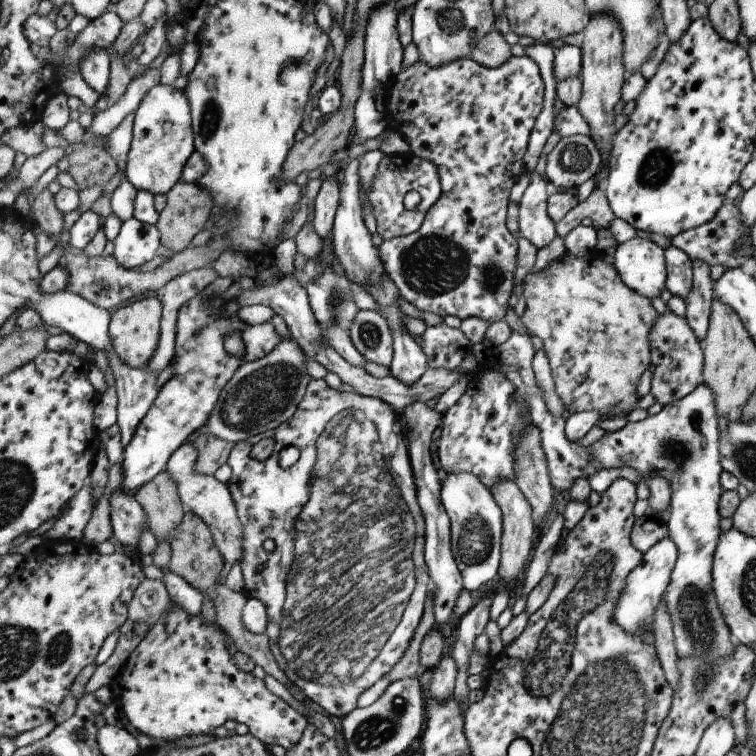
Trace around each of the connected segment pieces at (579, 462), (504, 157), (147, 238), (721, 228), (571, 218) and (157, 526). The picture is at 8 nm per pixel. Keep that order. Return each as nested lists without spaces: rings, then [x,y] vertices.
[[[512,330],[506,341],[491,349],[490,358],[499,364],[519,367],[516,371],[526,386],[525,400],[530,404],[530,418],[542,432],[542,443],[548,456],[548,465],[555,490],[569,491],[578,478],[585,477],[587,479],[593,472],[597,472],[601,468],[633,467],[641,472],[641,481],[645,483],[648,482],[651,475],[660,474],[670,484],[671,490],[669,508],[664,517],[667,535],[676,543],[676,548],[679,551],[679,557],[674,562],[670,574],[667,594],[664,596],[672,624],[676,656],[685,659],[703,659],[710,663],[716,658],[730,655],[733,650],[733,639],[720,610],[717,608],[712,591],[712,554],[721,532],[717,505],[722,491],[719,485],[719,473],[722,471],[722,466],[719,464],[718,416],[712,389],[703,382],[699,383],[683,398],[662,406],[654,416],[645,417],[642,421],[627,422],[623,428],[613,433],[606,433],[592,446],[583,448],[581,444],[571,442],[567,438],[566,419],[553,416],[553,412],[549,412],[548,402],[544,398],[544,392],[537,384],[537,377],[533,370],[535,356],[535,346],[533,346],[531,335],[525,336],[525,334],[519,334]]]
[[[513,56],[509,62],[505,62],[499,68],[489,68],[479,64],[475,60],[469,58],[455,60],[451,64],[443,64],[439,68],[429,68],[429,64],[417,61],[409,66],[399,76],[396,76],[392,89],[389,91],[387,98],[387,110],[383,113],[387,129],[392,132],[399,132],[409,142],[411,146],[411,154],[418,158],[431,160],[439,168],[439,176],[443,186],[443,194],[439,198],[437,204],[429,210],[427,218],[414,234],[405,237],[396,237],[392,240],[384,241],[380,248],[380,256],[386,272],[395,280],[397,288],[401,290],[403,297],[415,306],[419,311],[431,312],[441,317],[455,316],[461,320],[469,318],[481,318],[485,322],[492,324],[494,322],[503,321],[509,312],[509,298],[514,294],[515,270],[517,269],[517,250],[519,246],[518,238],[511,234],[511,230],[507,228],[507,210],[509,210],[509,196],[511,190],[516,187],[517,180],[523,177],[523,174],[528,174],[526,169],[527,162],[525,161],[525,152],[530,144],[533,132],[536,129],[537,120],[544,111],[545,103],[545,82],[542,77],[540,65],[533,58]]]
[[[136,217],[124,222],[121,233],[114,241],[114,256],[127,269],[143,266],[163,251],[158,226],[145,224]]]
[[[729,200],[722,203],[711,220],[672,236],[670,244],[682,250],[690,258],[692,264],[695,261],[701,261],[709,268],[719,264],[725,270],[736,269],[752,258],[752,244],[746,233],[746,226],[742,223],[738,208]]]
[[[605,188],[592,195],[588,200],[581,202],[576,208],[573,208],[563,220],[556,223],[558,236],[565,240],[566,237],[575,229],[585,218],[591,220],[591,227],[598,230],[605,228],[609,230],[613,218],[617,217],[607,200]]]
[[[167,470],[161,471],[135,495],[149,517],[149,528],[157,541],[170,540],[170,534],[188,511],[179,494],[177,481],[171,473]]]

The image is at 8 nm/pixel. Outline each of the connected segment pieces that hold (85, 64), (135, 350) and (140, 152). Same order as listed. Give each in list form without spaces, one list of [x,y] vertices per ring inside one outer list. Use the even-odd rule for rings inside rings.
[[[103,48],[93,50],[89,56],[81,60],[81,73],[84,80],[99,94],[104,97],[108,94],[112,76],[111,58],[109,52]]]
[[[149,296],[137,300],[129,306],[119,308],[112,315],[110,325],[110,336],[112,337],[113,348],[121,356],[121,360],[131,368],[144,369],[149,360],[153,360],[157,348],[160,347],[161,332],[164,323],[164,305],[159,297]]]
[[[159,84],[147,92],[133,120],[133,138],[124,176],[138,191],[167,195],[180,181],[189,158],[196,152],[193,116],[185,90]]]

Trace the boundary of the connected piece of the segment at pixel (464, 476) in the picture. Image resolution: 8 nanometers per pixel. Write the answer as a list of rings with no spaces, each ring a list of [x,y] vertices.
[[[473,473],[447,474],[442,482],[442,501],[452,522],[452,549],[464,578],[464,588],[475,592],[499,578],[504,513],[492,489]]]

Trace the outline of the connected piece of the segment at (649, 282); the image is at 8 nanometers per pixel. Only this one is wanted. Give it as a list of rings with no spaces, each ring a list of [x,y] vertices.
[[[636,236],[619,244],[613,264],[629,288],[647,298],[659,297],[667,276],[663,253],[657,244]]]

